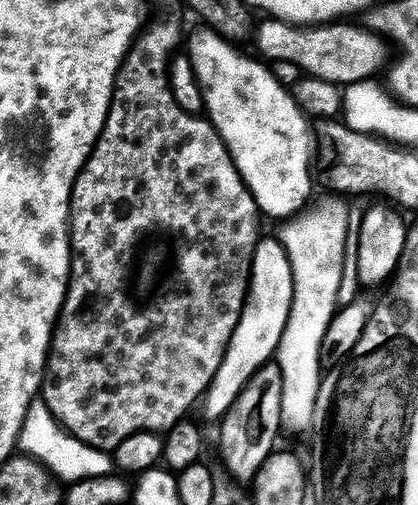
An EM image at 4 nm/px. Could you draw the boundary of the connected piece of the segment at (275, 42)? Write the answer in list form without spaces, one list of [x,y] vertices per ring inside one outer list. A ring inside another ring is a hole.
[[[266,20],[258,30],[258,50],[263,59],[271,63],[291,61],[302,70],[303,75],[319,78],[322,81],[334,82],[335,85],[345,88],[357,82],[369,82],[377,79],[378,72],[385,67],[387,43],[381,37],[371,34],[369,30],[358,26],[342,26],[346,24],[319,24],[317,26],[294,26],[290,22]]]

